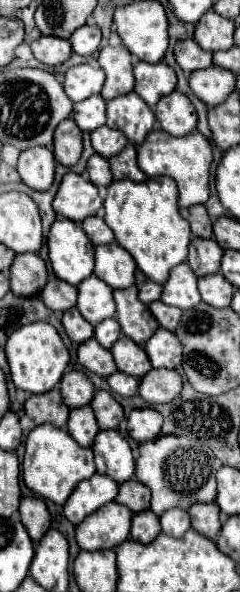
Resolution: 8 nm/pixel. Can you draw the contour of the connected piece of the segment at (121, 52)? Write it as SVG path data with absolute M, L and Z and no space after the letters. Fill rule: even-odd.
M107 45L100 51L98 57L100 67L106 73L106 83L102 89L102 97L106 101L126 95L134 89L134 75L132 75L132 55L124 45L122 47L112 47Z

